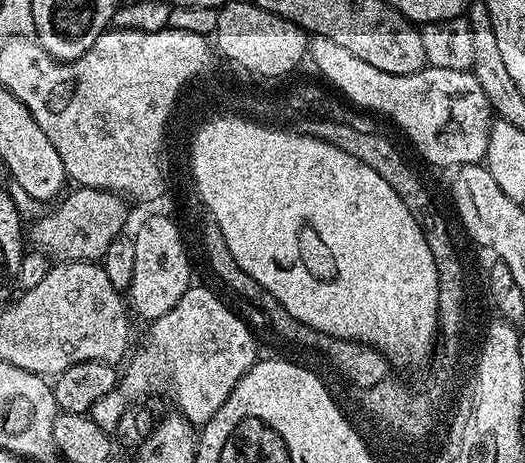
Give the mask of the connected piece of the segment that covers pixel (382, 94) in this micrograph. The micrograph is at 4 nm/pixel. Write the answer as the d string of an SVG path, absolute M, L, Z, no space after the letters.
M319 37L311 40L310 63L311 59L313 65L329 79L327 82L353 108L393 119L404 130L405 137L416 146L417 153L426 162L433 163L436 167L457 169L471 163L479 164L483 160L488 148L488 138L492 132L494 112L490 101L486 101L486 93L482 93L482 85L478 85L478 77L474 77L471 71L438 69L425 65L418 73L406 73L405 75L382 73L382 69L374 69L374 65L362 61L362 57L354 57L354 53L350 53L350 49L342 49L342 45L336 44L335 41Z

